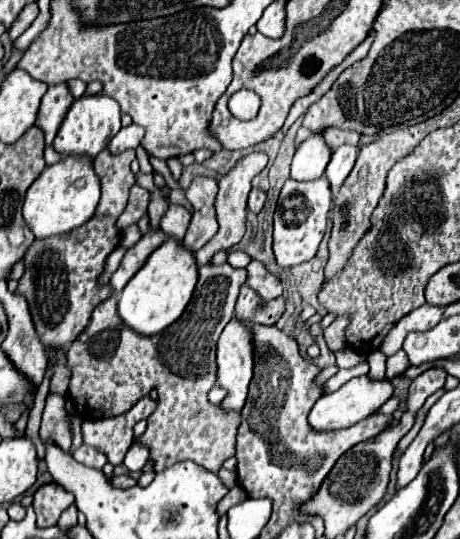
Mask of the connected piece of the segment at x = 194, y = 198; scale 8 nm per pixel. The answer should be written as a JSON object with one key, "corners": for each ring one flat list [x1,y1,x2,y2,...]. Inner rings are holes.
{"corners":[[197,176,185,191,186,198,194,208,183,246,191,251,199,251,217,233,219,225,216,218,214,202,218,193,218,181]]}

